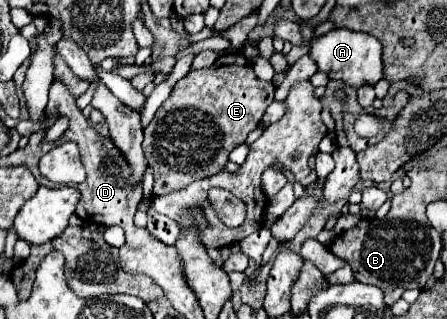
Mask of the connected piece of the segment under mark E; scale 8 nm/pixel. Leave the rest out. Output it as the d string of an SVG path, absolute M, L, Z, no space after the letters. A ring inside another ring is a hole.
M243 53L219 55L219 59L211 67L189 71L183 79L179 79L169 99L157 109L153 121L145 129L143 151L155 177L153 193L167 195L173 189L185 189L189 183L197 179L205 179L223 171L225 163L229 161L231 149L245 143L247 133L259 125L263 111L273 103L273 93L275 93L273 83L259 81L253 73L251 61L245 59Z

